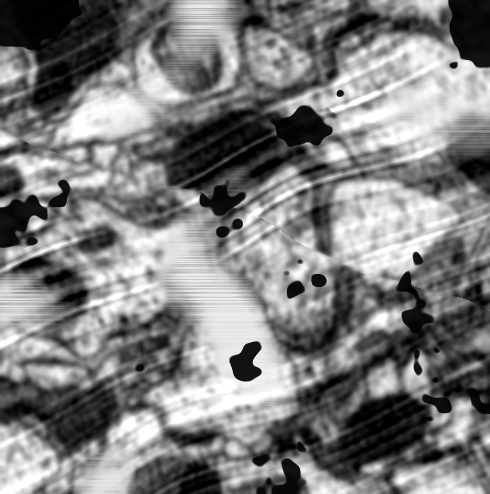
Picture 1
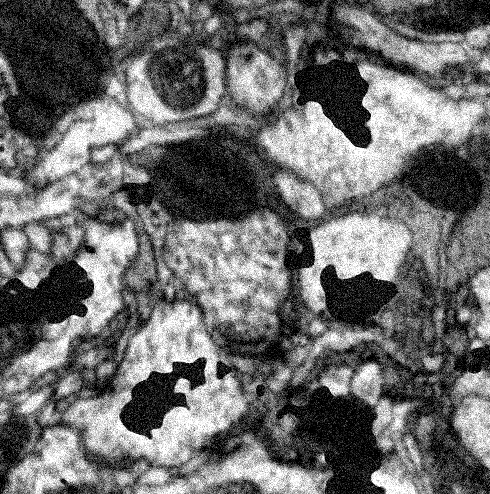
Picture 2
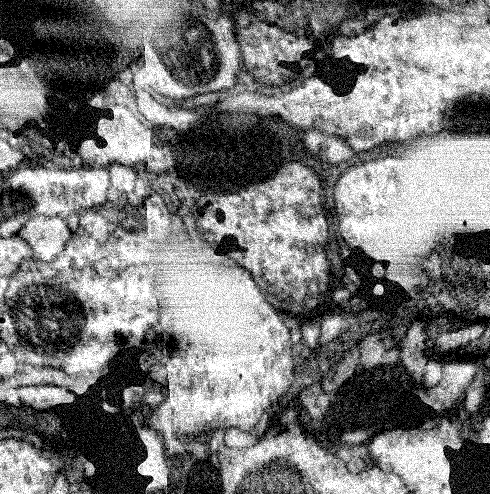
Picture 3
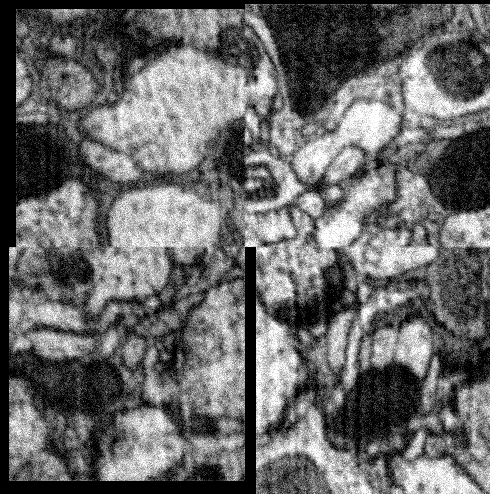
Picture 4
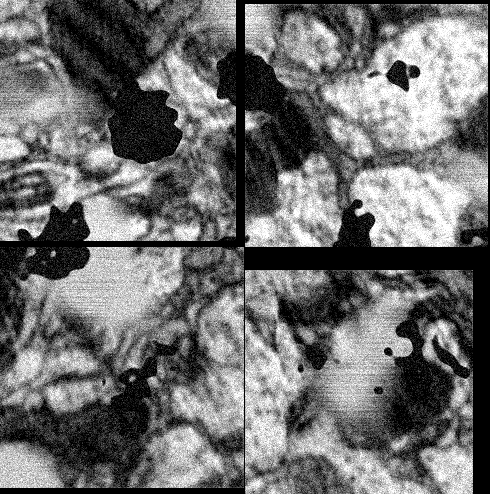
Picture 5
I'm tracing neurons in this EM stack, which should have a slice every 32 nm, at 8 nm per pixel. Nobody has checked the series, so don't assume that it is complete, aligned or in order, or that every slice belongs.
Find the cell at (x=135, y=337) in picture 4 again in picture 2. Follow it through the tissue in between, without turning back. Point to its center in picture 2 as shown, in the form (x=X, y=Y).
(x=71, y=384)

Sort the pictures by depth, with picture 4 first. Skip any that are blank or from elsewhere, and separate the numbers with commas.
4, 5, 2, 1, 3

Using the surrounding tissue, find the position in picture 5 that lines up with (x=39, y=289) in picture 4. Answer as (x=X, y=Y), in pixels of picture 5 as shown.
(x=62, y=331)

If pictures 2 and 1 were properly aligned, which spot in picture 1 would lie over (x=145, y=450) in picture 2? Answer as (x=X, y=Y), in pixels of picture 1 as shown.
(x=222, y=424)

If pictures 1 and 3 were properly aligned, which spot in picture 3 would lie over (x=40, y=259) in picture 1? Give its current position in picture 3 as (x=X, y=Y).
(x=47, y=287)

